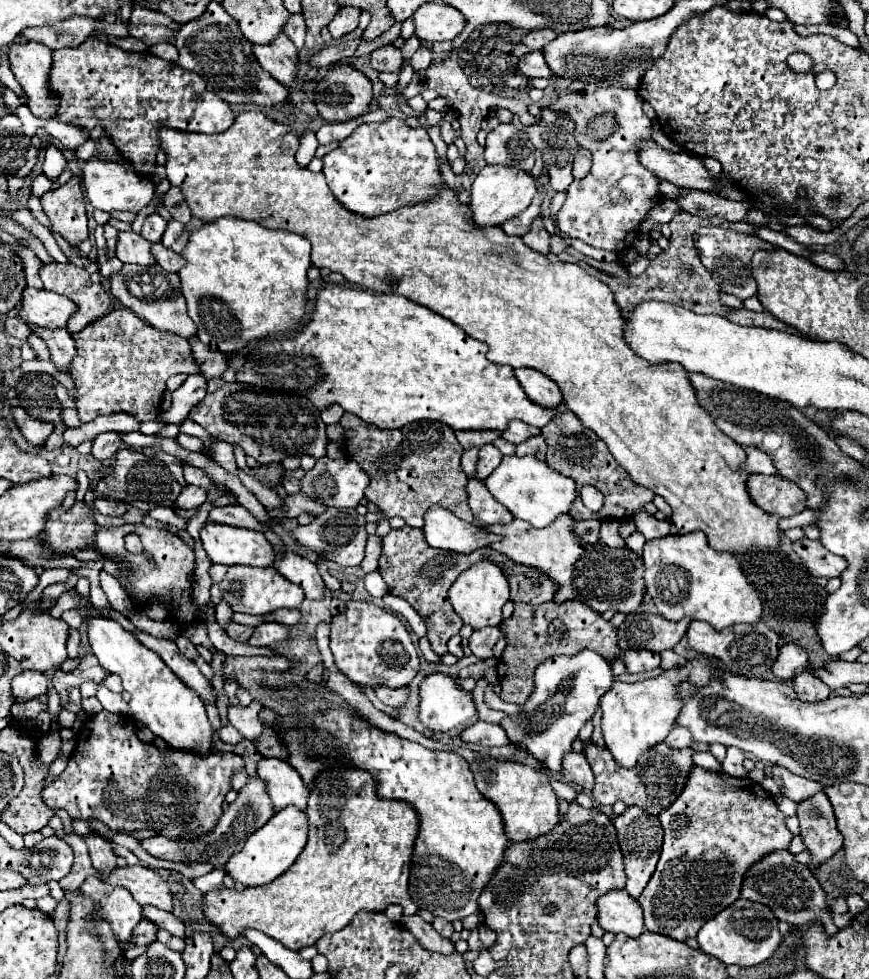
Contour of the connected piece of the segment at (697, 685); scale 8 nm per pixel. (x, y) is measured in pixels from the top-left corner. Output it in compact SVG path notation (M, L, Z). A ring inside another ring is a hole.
M694 657L686 665L664 671L658 677L644 679L638 683L622 683L616 681L600 701L600 707L604 711L602 715L602 731L606 739L606 747L622 767L634 767L638 757L662 741L672 727L676 725L676 717L682 709L682 701L678 697L678 689L682 681L690 681L694 691L700 691L704 685L710 683L710 679L720 677L720 667L714 665L712 659L708 657Z

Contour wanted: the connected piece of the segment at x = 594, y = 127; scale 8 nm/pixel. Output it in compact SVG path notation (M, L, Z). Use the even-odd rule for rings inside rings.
M602 113L602 115L596 115L596 117L588 123L586 133L588 133L590 137L594 137L594 139L606 139L606 137L610 137L615 128L614 114Z

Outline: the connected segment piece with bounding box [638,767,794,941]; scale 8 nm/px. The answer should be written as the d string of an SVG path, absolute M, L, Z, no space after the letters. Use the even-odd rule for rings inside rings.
M694 767L690 781L682 795L660 813L660 823L664 829L664 845L660 853L658 867L646 885L644 893L638 897L638 903L644 909L644 925L652 933L660 933L672 937L676 941L686 941L688 937L696 937L700 927L732 905L740 897L742 877L758 857L786 849L792 841L792 833L788 831L782 813L770 801L770 795L752 779L734 779L724 773L704 771L702 767Z

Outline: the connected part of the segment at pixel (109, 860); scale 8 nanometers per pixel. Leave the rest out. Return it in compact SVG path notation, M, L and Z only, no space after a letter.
M94 833L84 837L84 841L90 849L90 859L94 869L98 869L102 875L110 875L116 869L116 855L112 851L112 845L104 837Z

